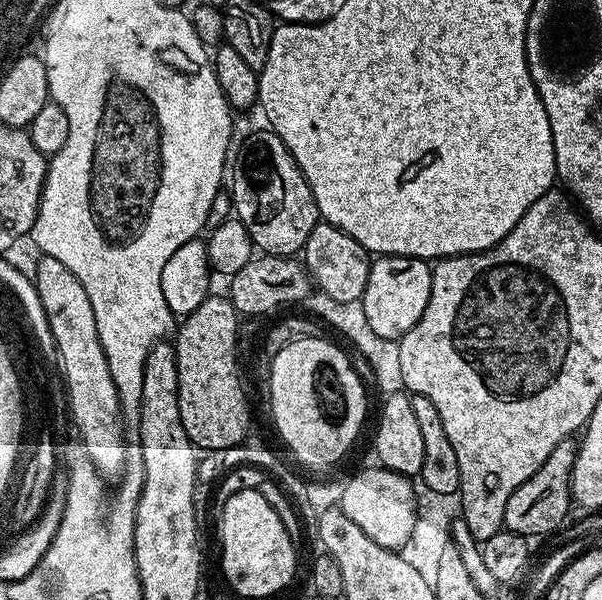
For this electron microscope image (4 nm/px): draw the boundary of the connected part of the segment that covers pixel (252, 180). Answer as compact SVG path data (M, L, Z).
M263 129L254 131L242 143L242 148L233 156L232 171L234 176L228 179L228 194L233 199L232 211L236 218L248 229L250 239L259 252L267 255L284 255L294 257L305 248L312 229L320 222L316 197L312 197L312 189L304 177L304 173L296 165L290 150L280 141L275 131Z

